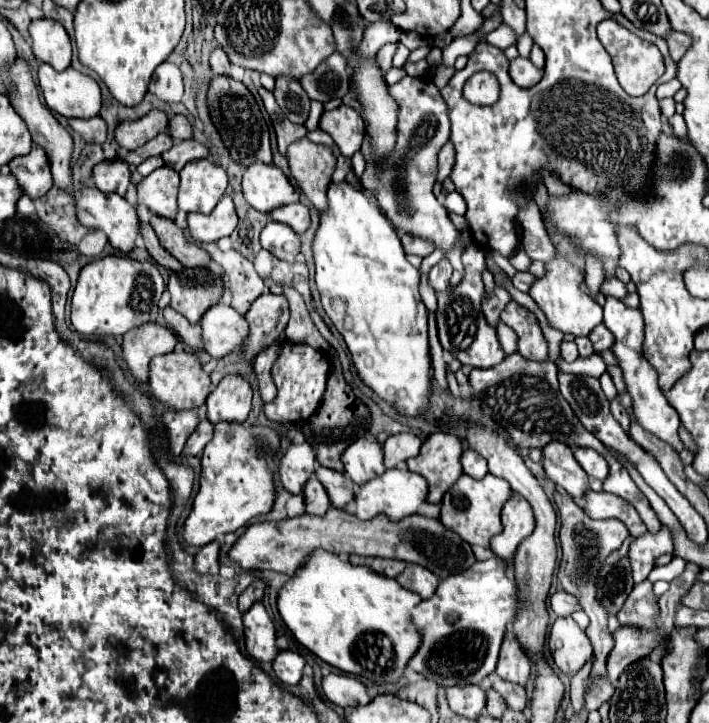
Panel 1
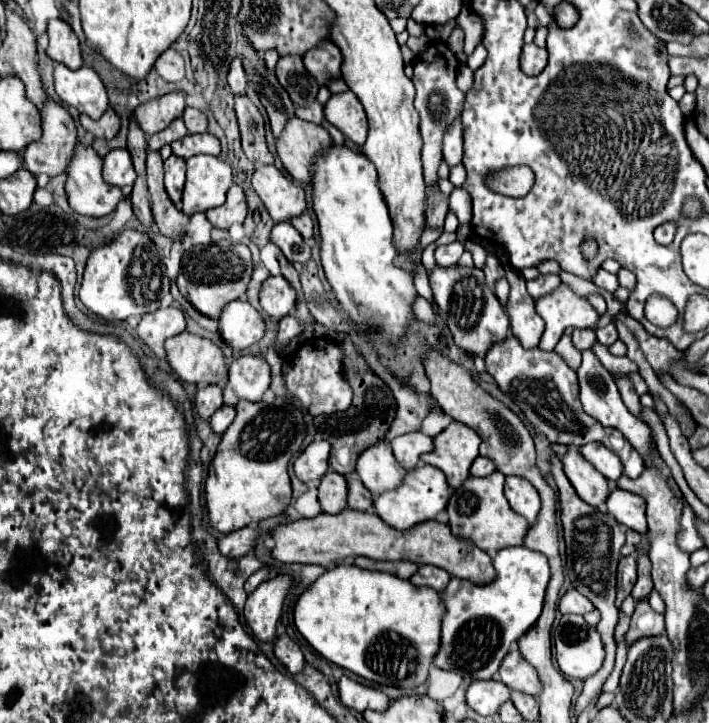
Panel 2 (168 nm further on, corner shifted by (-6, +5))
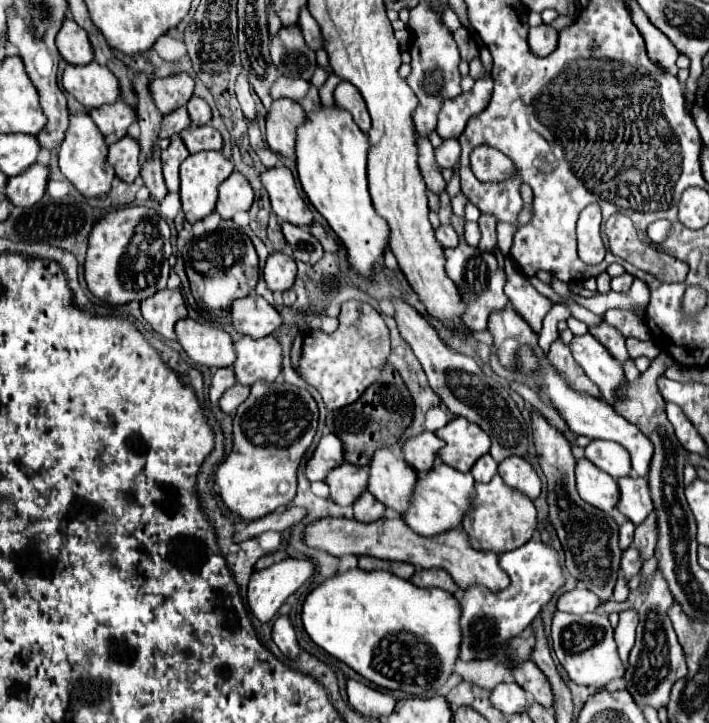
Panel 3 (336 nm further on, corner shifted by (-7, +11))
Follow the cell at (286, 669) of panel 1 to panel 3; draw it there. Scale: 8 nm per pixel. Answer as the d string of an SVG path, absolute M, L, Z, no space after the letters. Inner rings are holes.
M278 616L272 628L272 638L276 642L276 646L288 656L288 658L296 658L300 652L300 646L296 642L296 632L294 626L290 622L288 616Z

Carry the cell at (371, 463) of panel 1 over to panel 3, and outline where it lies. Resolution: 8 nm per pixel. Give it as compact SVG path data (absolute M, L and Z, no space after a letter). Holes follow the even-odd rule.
M390 448L376 452L370 464L370 484L368 492L380 500L384 506L404 514L410 504L418 484L418 474L406 460Z

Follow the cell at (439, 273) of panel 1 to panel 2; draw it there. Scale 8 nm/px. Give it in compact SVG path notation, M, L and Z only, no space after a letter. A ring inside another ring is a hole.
M451 242L451 244L447 244L447 246L439 246L439 248L435 250L437 266L443 266L443 268L455 266L463 252L465 252L465 246L463 246L461 242Z

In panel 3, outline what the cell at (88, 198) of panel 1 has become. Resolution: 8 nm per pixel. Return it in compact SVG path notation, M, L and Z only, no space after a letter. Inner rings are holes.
M76 112L70 114L70 126L66 130L66 136L58 148L60 152L60 170L62 174L84 194L84 196L104 196L112 180L116 178L114 168L108 162L108 144L104 142L102 132L96 128L88 112Z

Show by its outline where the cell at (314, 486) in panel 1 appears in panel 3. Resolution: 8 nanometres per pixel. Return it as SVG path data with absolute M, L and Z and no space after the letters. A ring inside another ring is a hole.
M344 462L328 474L326 484L330 486L330 496L336 504L352 506L354 500L358 500L358 496L368 488L368 470Z

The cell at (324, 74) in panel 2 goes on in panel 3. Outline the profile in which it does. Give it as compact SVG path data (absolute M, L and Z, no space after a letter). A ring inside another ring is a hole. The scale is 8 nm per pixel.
M302 6L302 10L300 10L298 26L300 26L302 34L304 34L306 44L308 44L312 50L322 48L322 32L320 32L320 28L318 28L316 20L310 16L310 12L308 12L308 8L306 8L306 6Z

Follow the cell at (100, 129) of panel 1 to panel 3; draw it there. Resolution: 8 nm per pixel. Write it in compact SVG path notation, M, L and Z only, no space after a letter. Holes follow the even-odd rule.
M124 100L94 108L88 114L104 136L116 134L118 138L122 138L128 132L128 126L136 122L136 112L128 104L124 104Z

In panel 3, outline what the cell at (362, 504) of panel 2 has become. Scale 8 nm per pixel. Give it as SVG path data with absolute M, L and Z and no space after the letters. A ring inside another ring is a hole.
M364 492L354 504L354 518L358 522L374 522L384 516L384 504L380 504L370 492Z

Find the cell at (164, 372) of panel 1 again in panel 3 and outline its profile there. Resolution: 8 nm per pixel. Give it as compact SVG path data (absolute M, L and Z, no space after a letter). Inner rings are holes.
M192 318L176 322L178 342L194 364L226 368L234 364L234 344L228 332L200 324Z

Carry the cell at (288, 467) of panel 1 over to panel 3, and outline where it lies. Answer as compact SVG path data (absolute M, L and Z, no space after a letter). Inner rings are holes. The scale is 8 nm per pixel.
M324 434L318 442L316 452L308 460L304 474L310 482L324 480L328 476L328 472L332 468L340 466L342 462L344 462L344 446L342 446L340 438L336 434Z

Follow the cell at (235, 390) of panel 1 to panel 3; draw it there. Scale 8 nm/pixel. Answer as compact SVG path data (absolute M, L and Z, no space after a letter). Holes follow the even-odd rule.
M242 336L236 344L234 372L236 380L244 386L252 386L258 380L274 382L282 370L282 346L274 336L254 340Z

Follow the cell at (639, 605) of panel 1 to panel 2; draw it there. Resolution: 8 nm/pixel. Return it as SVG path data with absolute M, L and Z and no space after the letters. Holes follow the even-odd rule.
M639 558L637 564L639 564L639 568L637 568L639 578L637 578L637 584L633 586L631 596L633 596L635 600L643 600L643 598L649 596L649 592L653 590L653 580L651 580L651 560L649 560L649 558Z

